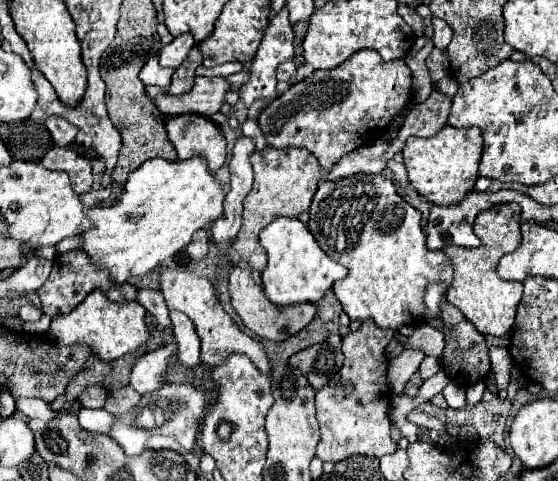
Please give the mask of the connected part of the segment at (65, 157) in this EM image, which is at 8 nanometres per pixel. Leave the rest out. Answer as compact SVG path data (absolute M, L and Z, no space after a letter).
M51 148L41 164L47 168L47 170L61 170L61 172L67 172L71 182L73 182L73 192L77 196L85 194L91 190L91 184L93 184L93 176L91 176L91 162L87 158L81 158L77 152L73 152L71 148Z

